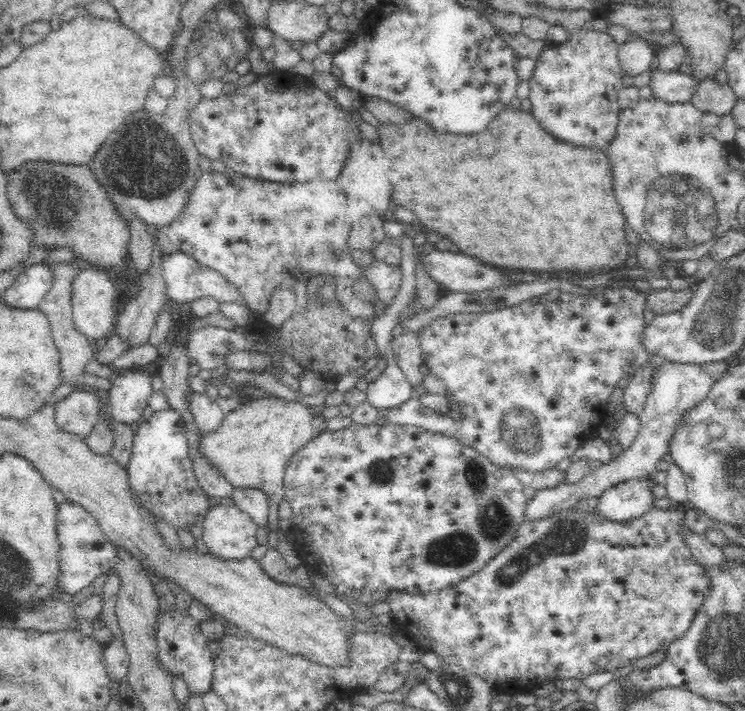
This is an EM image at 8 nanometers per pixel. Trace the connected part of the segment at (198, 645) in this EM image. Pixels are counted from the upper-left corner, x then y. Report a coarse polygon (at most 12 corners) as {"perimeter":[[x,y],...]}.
{"perimeter":[[158,614],[158,663],[211,689],[213,652],[191,614]]}

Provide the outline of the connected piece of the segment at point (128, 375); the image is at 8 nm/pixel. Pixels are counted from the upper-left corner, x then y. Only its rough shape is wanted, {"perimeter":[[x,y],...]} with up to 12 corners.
{"perimeter":[[122,371],[108,391],[113,420],[138,423],[152,394],[146,371]]}

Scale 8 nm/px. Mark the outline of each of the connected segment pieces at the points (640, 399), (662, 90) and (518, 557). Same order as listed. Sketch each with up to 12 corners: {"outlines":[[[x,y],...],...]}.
{"outlines":[[[645,365],[631,376],[622,395],[628,414],[641,416],[652,386]],[[653,69],[648,87],[666,103],[690,103],[693,75]],[[686,505],[572,508],[400,594],[493,691],[666,651],[708,594]]]}

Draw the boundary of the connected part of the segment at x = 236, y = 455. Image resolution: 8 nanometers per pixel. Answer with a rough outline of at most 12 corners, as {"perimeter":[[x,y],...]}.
{"perimeter":[[251,400],[200,435],[233,487],[264,491],[272,525],[292,455],[324,428],[302,402]]}

